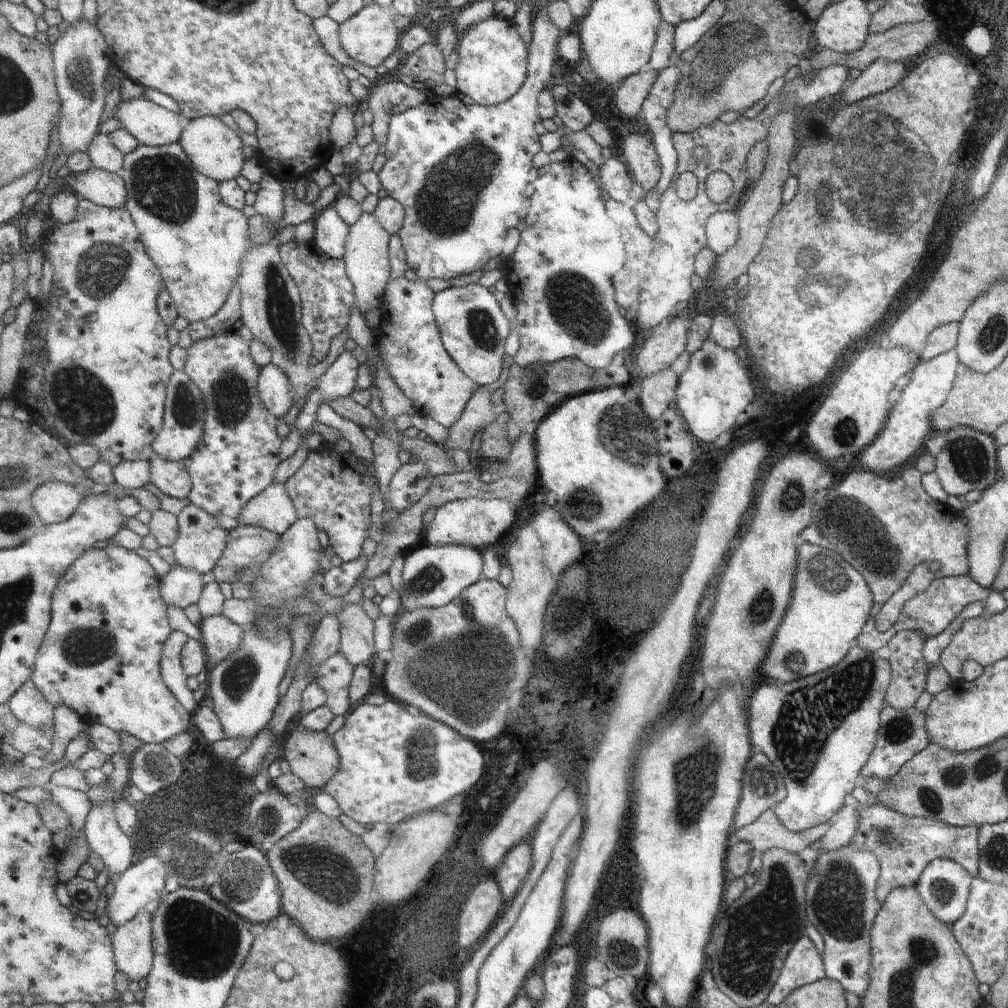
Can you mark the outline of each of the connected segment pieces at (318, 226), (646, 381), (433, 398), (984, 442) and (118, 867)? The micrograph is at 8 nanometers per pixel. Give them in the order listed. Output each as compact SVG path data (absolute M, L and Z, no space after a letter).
M331 205L314 221L315 244L318 248L334 259L343 259L350 236L350 226L343 222L337 210Z
M665 368L653 376L641 377L641 384L636 394L642 403L643 410L652 421L658 421L667 406L671 406L671 400L676 400L678 378L673 368Z
M391 278L385 294L383 294L383 320L378 328L379 350L387 362L387 368L391 370L391 378L395 380L395 384L403 390L403 394L413 402L420 414L431 417L439 424L447 428L451 428L457 424L463 416L463 411L467 408L467 404L473 394L479 390L479 385L474 379L469 378L462 368L458 365L450 352L446 349L442 340L442 331L439 330L438 319L434 313L434 300L437 296L426 284L426 279L417 278L416 281L407 280L407 278Z
M955 427L945 434L945 444L932 458L937 480L946 494L963 496L971 491L982 491L995 481L996 447L994 439L967 427Z
M113 801L93 804L84 828L92 852L105 862L109 876L123 874L136 861L131 840L119 826L115 809Z

